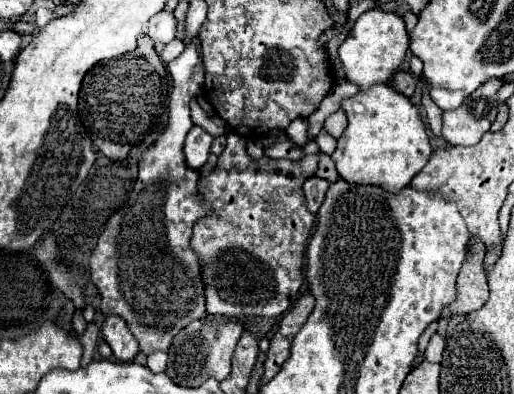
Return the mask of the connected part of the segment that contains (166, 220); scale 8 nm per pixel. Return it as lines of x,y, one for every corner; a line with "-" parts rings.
194,36
184,52
168,64
168,70
174,80
174,90
170,96
170,112
168,112
168,126
164,134
158,136
156,144
148,148
142,158
140,158
140,176
138,182
134,184
134,190
126,204
116,212
106,230
102,232
92,258
90,258
90,280
96,284
102,304
100,310
110,316
120,316
126,320
130,332
140,344
140,350
144,354
152,354
158,350
168,350
172,338
180,332
180,328
188,326
192,320
200,318
206,314
204,308
204,288
202,288
202,278
200,278
200,266
196,260
196,254
190,248
190,236
192,236
192,226
200,216
206,216
210,212
210,206
200,200
200,194
196,190
198,182
198,172
190,170
184,164
184,136
192,128
192,118
190,118
190,100
202,92
204,86
204,64
198,54
202,46
200,36

